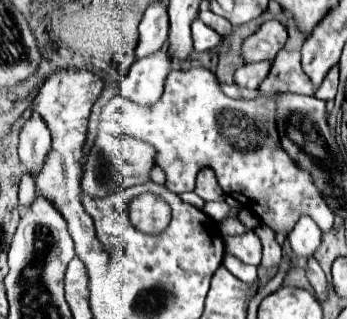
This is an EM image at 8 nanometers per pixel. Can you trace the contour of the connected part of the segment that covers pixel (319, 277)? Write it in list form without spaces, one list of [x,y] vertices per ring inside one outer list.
[[[310,257],[310,261],[304,265],[304,271],[306,271],[306,277],[308,277],[310,285],[314,287],[314,291],[316,291],[316,295],[318,295],[318,299],[320,299],[320,301],[324,301],[324,299],[326,299],[326,295],[328,295],[328,287],[326,287],[328,283],[326,283],[324,271],[320,269],[318,261],[316,261],[314,257]]]

